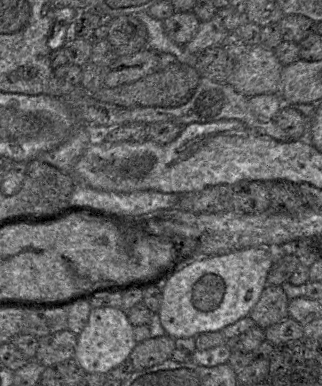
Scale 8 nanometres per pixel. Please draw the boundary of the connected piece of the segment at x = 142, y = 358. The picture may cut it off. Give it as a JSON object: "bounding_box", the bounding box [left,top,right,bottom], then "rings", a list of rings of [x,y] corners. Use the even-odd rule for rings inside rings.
{"bounding_box":[129,334,175,370],"rings":[[[167,334],[149,337],[136,344],[129,360],[135,370],[143,370],[169,359],[175,348],[175,339]]]}

